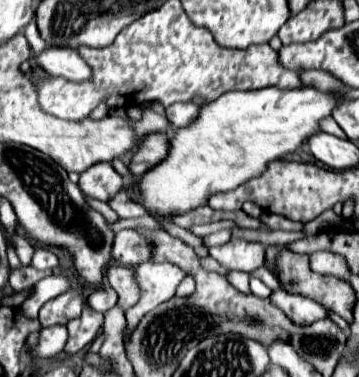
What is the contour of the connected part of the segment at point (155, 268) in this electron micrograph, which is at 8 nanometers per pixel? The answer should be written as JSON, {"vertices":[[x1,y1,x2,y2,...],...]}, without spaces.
{"vertices":[[142,263,136,267,136,283,142,289,142,297,126,313,126,335,138,325,142,315,158,307,158,303,174,297,178,283,186,273,174,263]]}

